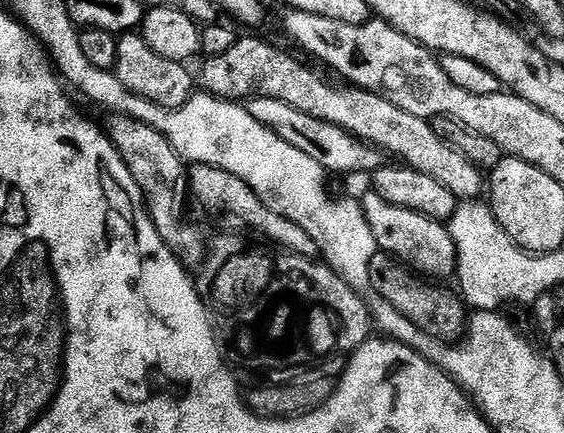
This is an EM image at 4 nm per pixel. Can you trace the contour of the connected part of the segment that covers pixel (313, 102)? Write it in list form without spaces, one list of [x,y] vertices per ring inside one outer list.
[[[238,38],[227,53],[211,56],[202,63],[201,75],[199,71],[200,86],[202,83],[205,86],[202,88],[217,99],[248,101],[255,97],[275,97],[279,101],[287,101],[287,105],[295,105],[295,109],[303,109],[303,113],[311,113],[313,117],[339,125],[358,139],[384,152],[398,155],[401,158],[398,160],[404,166],[413,167],[419,173],[427,173],[427,177],[435,177],[439,185],[447,185],[447,189],[451,189],[459,201],[476,199],[482,194],[482,168],[471,165],[463,153],[440,139],[430,120],[415,117],[370,91],[331,87],[311,68],[304,67],[287,52],[261,39]]]

